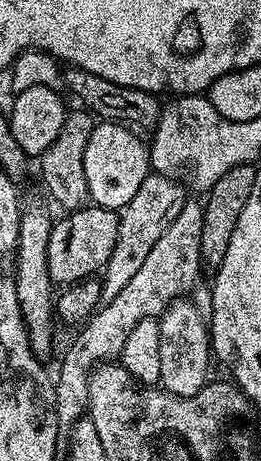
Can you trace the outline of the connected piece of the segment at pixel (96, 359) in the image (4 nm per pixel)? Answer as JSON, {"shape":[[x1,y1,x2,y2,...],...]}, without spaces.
{"shape":[[189,199,181,207,177,219,169,223,165,235,157,239,153,251,145,258,145,264,121,287,121,295,106,302,98,312,91,316,78,330,79,335,68,349,59,365,59,377,54,378,55,410,60,426,70,427,87,413,89,399,89,377,91,370,100,363,110,362,118,358,125,347,125,339,137,323,147,317,158,318,172,301,180,300,195,285,199,277,199,269,203,265,201,259,201,227,205,223,203,206,195,199]]}

